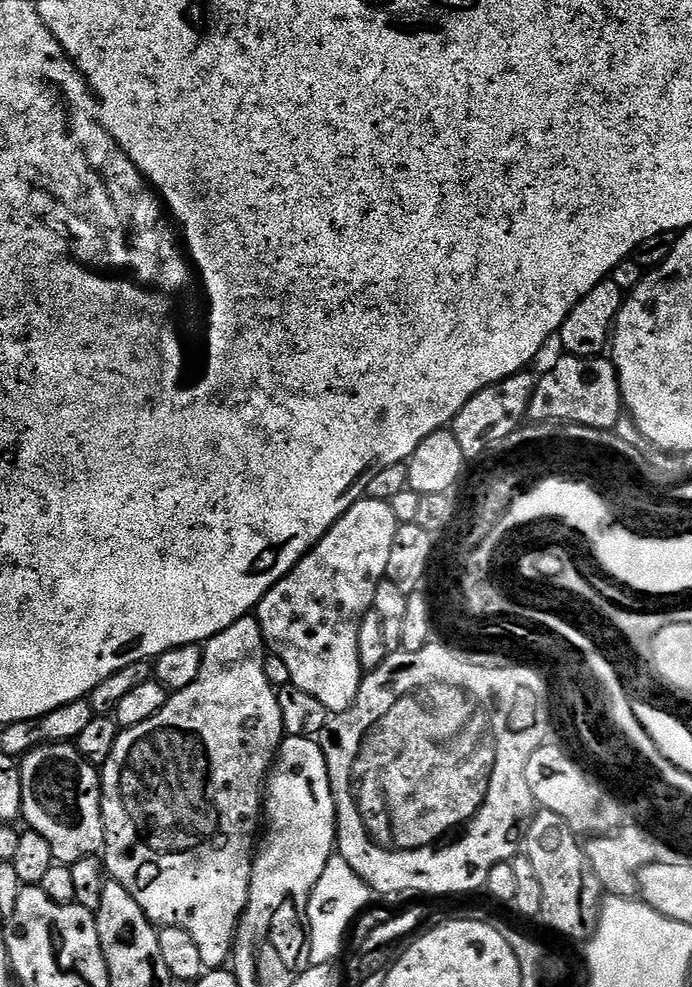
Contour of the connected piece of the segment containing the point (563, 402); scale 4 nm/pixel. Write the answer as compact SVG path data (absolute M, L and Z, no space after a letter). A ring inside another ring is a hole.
M561 355L561 360L543 377L537 379L536 389L530 398L527 419L529 421L557 421L561 424L583 424L607 432L612 430L622 417L622 397L620 379L616 376L616 367L607 355L570 356Z

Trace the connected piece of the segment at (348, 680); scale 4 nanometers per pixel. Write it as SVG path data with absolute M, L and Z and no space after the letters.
M370 500L349 503L335 526L298 561L295 568L282 577L254 609L256 620L264 635L267 651L286 662L291 684L316 698L330 714L345 712L360 689L362 669L358 654L359 627L363 616L372 611L374 590L388 575L390 549L394 546L397 522L391 503Z

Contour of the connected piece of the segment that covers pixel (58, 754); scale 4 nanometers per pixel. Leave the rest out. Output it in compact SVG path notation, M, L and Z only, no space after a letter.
M75 743L43 744L27 752L19 761L22 782L22 820L33 832L42 834L50 844L53 861L71 866L87 856L95 856L104 846L104 819L100 805L100 772L97 765L86 762Z

